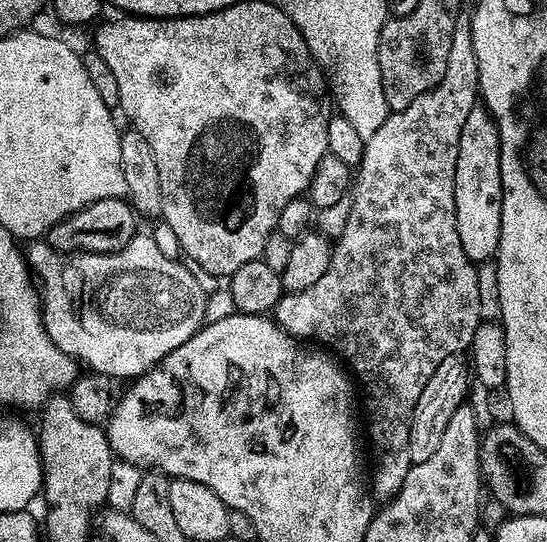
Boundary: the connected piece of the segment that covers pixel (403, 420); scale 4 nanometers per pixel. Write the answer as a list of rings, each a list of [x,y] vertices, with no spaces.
[[[459,23],[452,35],[452,48],[448,51],[448,71],[444,71],[444,79],[440,79],[440,83],[432,91],[412,99],[412,103],[408,103],[408,107],[404,107],[404,111],[391,112],[384,127],[380,127],[380,131],[376,131],[376,135],[366,138],[366,150],[362,156],[362,164],[357,166],[356,180],[352,185],[352,196],[348,201],[350,210],[346,213],[342,234],[339,235],[338,241],[336,237],[333,242],[328,271],[324,271],[324,275],[320,275],[318,282],[312,283],[312,287],[306,288],[305,291],[283,292],[278,305],[272,310],[273,320],[277,321],[279,327],[290,336],[299,339],[315,337],[316,340],[323,341],[323,343],[318,342],[323,346],[331,345],[331,347],[326,347],[333,350],[339,358],[346,357],[345,364],[349,366],[352,373],[352,368],[354,368],[353,376],[356,381],[356,376],[358,376],[358,381],[362,384],[362,393],[366,396],[366,429],[370,432],[370,445],[374,448],[375,455],[378,456],[378,466],[374,469],[374,489],[372,488],[373,496],[378,499],[392,498],[400,491],[400,487],[404,487],[404,479],[412,464],[408,455],[410,424],[412,415],[416,411],[416,403],[420,403],[420,394],[423,393],[428,379],[432,379],[436,367],[440,367],[440,363],[444,363],[444,359],[457,357],[469,350],[472,335],[476,335],[476,327],[484,320],[480,311],[478,265],[470,261],[468,255],[464,255],[464,247],[460,247],[460,234],[456,231],[456,151],[460,147],[460,131],[464,131],[468,111],[475,109],[479,101],[478,64],[476,63],[476,51],[472,47],[470,27],[469,24]]]

